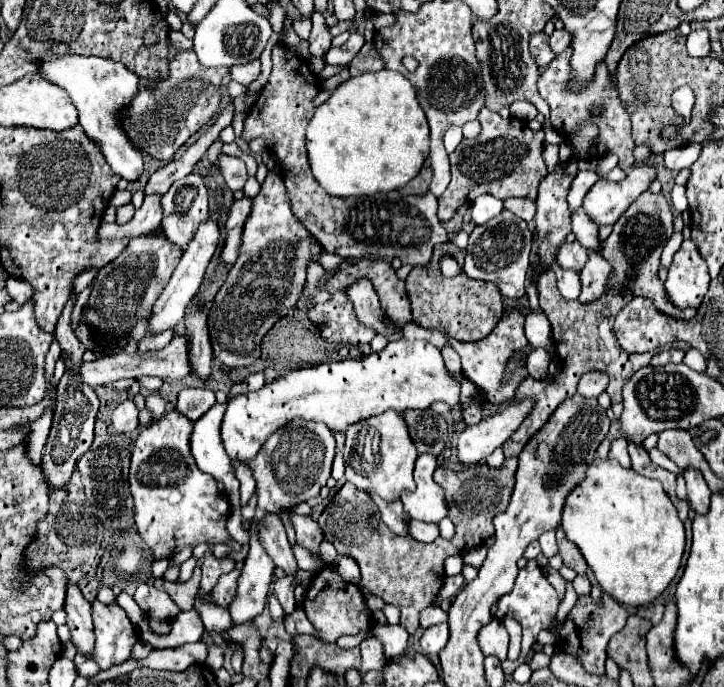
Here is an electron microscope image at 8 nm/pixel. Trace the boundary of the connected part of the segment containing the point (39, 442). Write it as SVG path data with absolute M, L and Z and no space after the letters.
M44 413L38 421L30 425L30 435L24 443L24 453L32 465L38 465L42 459L42 449L50 431L50 423L52 423L52 413Z

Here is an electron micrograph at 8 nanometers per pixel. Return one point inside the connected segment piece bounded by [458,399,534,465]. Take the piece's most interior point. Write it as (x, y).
(475, 443)

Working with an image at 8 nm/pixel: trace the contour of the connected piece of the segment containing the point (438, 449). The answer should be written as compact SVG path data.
M416 409L404 411L404 419L418 453L430 453L438 457L444 451L448 427L442 415L434 413L432 409Z

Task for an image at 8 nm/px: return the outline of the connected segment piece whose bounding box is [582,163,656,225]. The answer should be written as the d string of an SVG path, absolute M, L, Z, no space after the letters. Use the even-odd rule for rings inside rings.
M636 163L628 175L618 181L598 181L584 197L584 211L598 225L614 225L630 203L656 179L656 167L650 163Z

